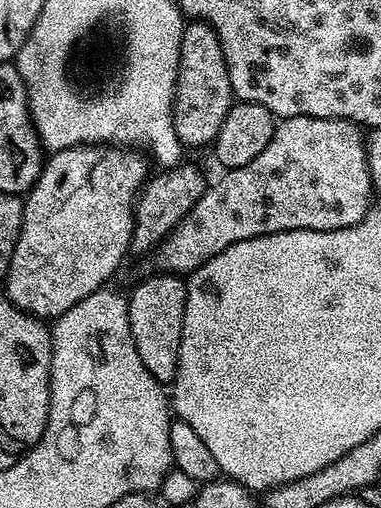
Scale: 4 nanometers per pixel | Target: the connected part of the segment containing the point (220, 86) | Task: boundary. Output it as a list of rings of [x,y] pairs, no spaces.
[[[192,19],[184,23],[173,105],[179,141],[188,149],[199,148],[202,144],[214,145],[221,130],[221,122],[225,122],[232,103],[233,93],[227,59],[221,50],[219,36],[213,30],[213,26],[205,20]]]

